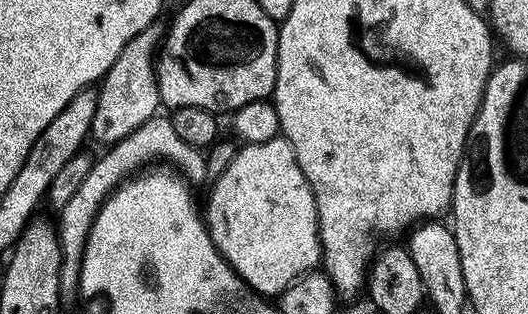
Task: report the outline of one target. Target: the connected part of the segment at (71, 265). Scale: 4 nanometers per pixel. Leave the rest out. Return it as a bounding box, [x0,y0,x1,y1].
[59,115,207,287]

